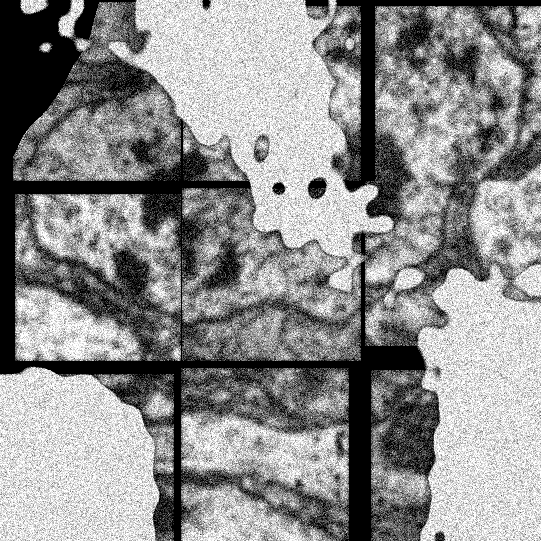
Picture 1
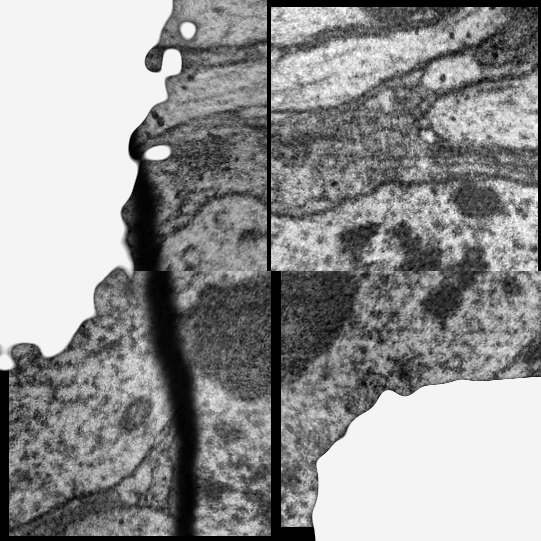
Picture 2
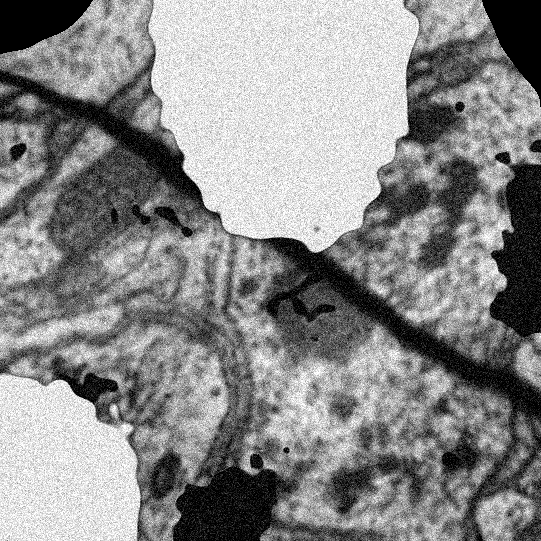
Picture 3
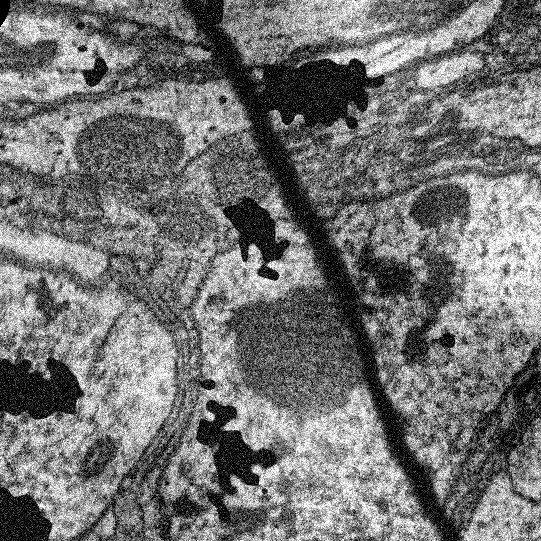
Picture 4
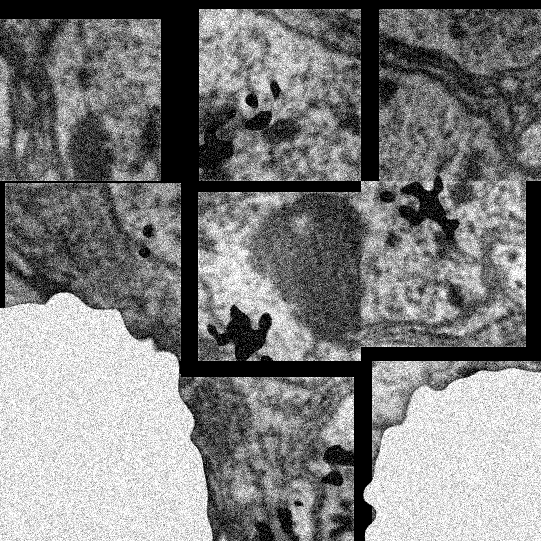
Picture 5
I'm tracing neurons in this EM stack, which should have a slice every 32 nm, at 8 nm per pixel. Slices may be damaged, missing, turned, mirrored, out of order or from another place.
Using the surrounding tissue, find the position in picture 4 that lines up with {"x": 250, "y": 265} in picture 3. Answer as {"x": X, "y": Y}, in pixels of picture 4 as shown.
{"x": 223, "y": 283}

